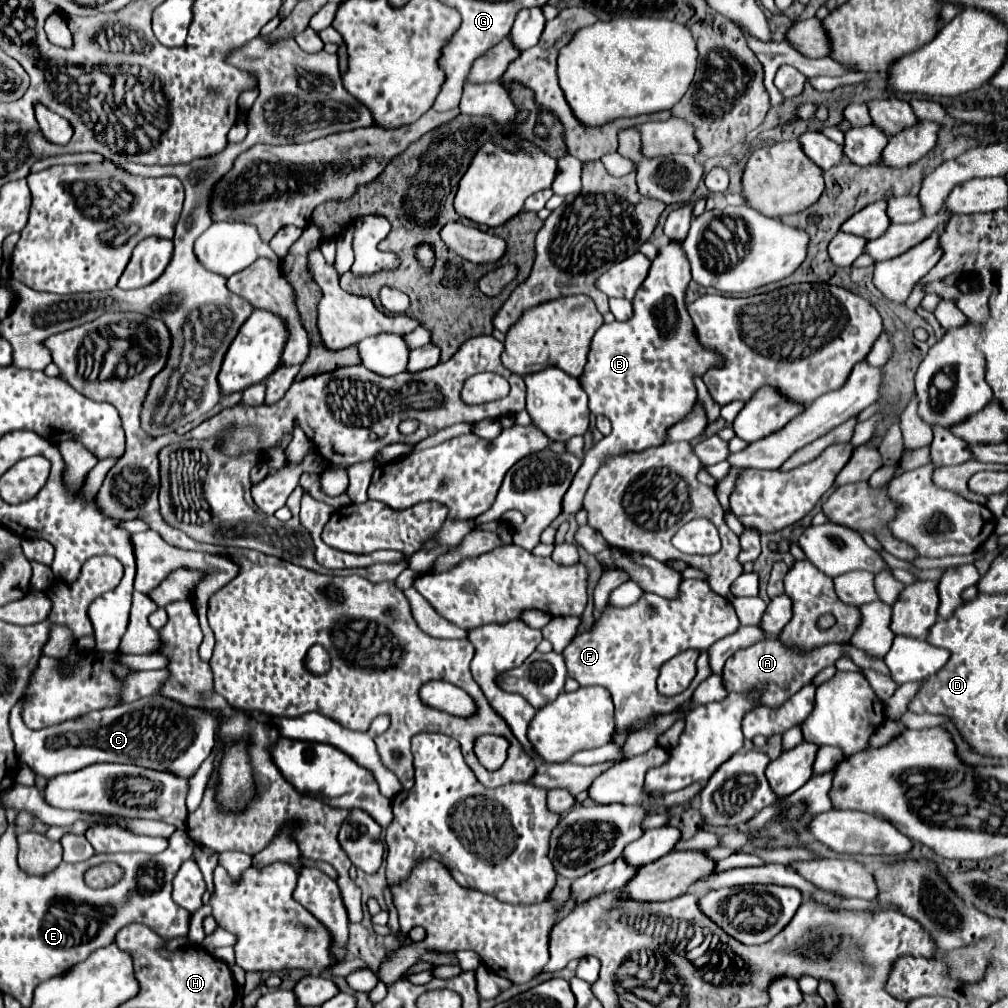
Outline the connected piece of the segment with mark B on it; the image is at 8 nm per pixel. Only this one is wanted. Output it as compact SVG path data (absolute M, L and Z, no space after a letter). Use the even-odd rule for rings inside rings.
M668 243L666 247L660 249L660 255L652 261L650 273L642 287L638 289L632 305L634 305L634 315L632 319L620 323L604 323L596 335L592 337L590 351L588 351L588 363L584 367L584 373L580 375L580 385L586 391L590 399L590 411L592 415L604 415L612 423L612 433L604 437L600 443L596 443L590 451L586 451L584 463L578 469L566 499L564 499L564 513L578 513L582 509L582 499L586 493L586 487L594 473L602 467L602 463L610 457L632 453L632 451L644 451L650 447L658 447L666 443L666 431L686 419L686 415L692 413L696 405L696 385L694 379L702 377L710 367L722 367L724 359L716 351L704 347L692 327L692 319L686 311L686 287L690 283L690 265L688 259L678 243Z

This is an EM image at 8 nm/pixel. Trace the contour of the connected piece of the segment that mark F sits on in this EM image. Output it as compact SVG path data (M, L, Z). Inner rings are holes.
M686 579L680 585L678 599L664 599L654 593L644 593L628 607L606 605L590 631L576 635L562 651L562 655L568 675L578 681L580 687L602 685L610 691L614 701L616 733L630 733L636 723L660 713L672 713L684 705L694 689L712 675L706 653L708 647L718 639L732 635L738 627L740 621L728 599L714 593L704 581ZM684 649L702 649L694 681L680 695L660 695L656 689L656 679L662 663L682 653Z

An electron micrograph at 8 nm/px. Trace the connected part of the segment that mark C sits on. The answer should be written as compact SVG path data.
M164 695L142 697L134 703L120 703L116 707L90 711L84 717L66 721L66 723L60 723L54 727L46 727L40 731L32 731L22 723L20 709L22 709L22 703L18 703L10 713L10 729L12 729L14 743L16 743L16 753L32 767L34 773L38 773L42 777L56 777L62 773L80 771L94 763L130 763L130 765L138 765L138 767L174 771L176 775L192 777L196 773L196 769L202 765L202 761L210 755L212 745L214 745L214 735L216 735L218 727L224 723L224 717L220 713L216 715L216 711L210 713L208 709L186 707Z

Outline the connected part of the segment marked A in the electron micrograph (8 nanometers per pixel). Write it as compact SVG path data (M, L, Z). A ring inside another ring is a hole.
M762 641L756 643L754 647L742 649L738 653L734 653L730 657L730 661L726 661L724 667L724 685L728 691L734 693L746 693L746 691L754 691L754 689L762 689L762 705L766 707L780 707L784 701L788 701L788 697L792 697L800 687L808 685L824 667L834 665L838 659L848 657L852 659L858 667L864 669L872 669L876 673L882 673L886 677L890 677L890 671L884 663L884 659L880 657L870 657L866 651L854 647L854 645L824 645L820 649L814 649L812 653L798 653L792 651L788 647L784 647L780 641Z

